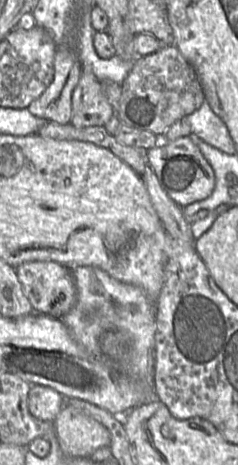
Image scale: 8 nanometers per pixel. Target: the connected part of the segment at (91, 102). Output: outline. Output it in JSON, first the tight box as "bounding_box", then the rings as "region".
{"bounding_box":[70,67,115,128],"region":[[[88,67],[82,68],[72,94],[70,124],[76,128],[104,126],[115,114],[103,91],[102,82]]]}

